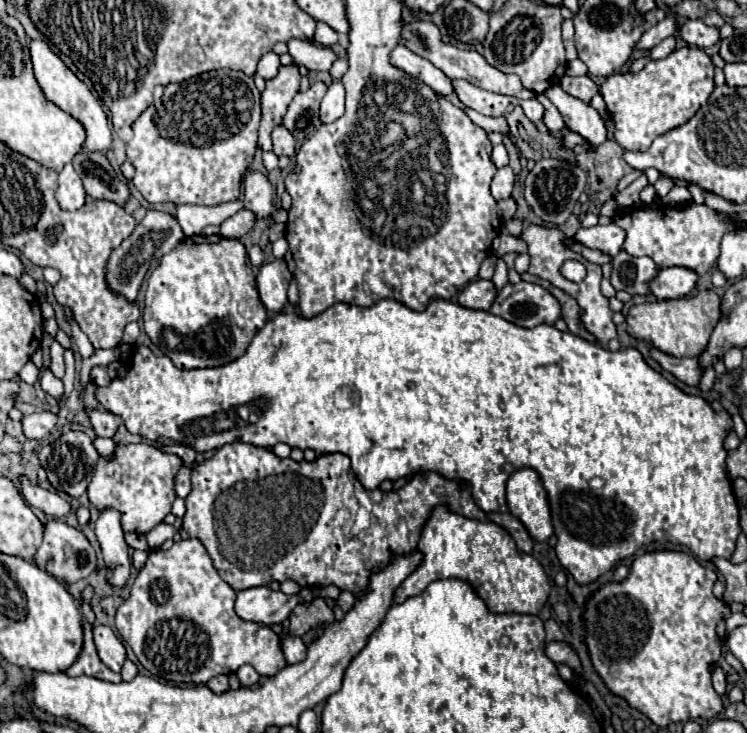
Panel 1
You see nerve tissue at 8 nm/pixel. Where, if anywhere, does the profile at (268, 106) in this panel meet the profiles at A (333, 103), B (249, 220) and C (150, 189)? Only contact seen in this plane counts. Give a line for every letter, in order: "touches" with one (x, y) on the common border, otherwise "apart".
A: apart
B: apart
C: touches (260, 120)

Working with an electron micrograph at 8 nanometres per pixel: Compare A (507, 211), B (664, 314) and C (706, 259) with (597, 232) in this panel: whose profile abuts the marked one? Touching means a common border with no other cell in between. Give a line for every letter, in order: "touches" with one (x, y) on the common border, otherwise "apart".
A: apart
B: apart
C: touches (623, 230)

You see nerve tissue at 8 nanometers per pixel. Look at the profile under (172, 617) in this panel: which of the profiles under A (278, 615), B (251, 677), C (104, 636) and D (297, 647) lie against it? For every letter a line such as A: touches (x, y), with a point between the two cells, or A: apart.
A: touches (242, 618)
B: touches (251, 666)
C: touches (118, 635)
D: touches (283, 654)

